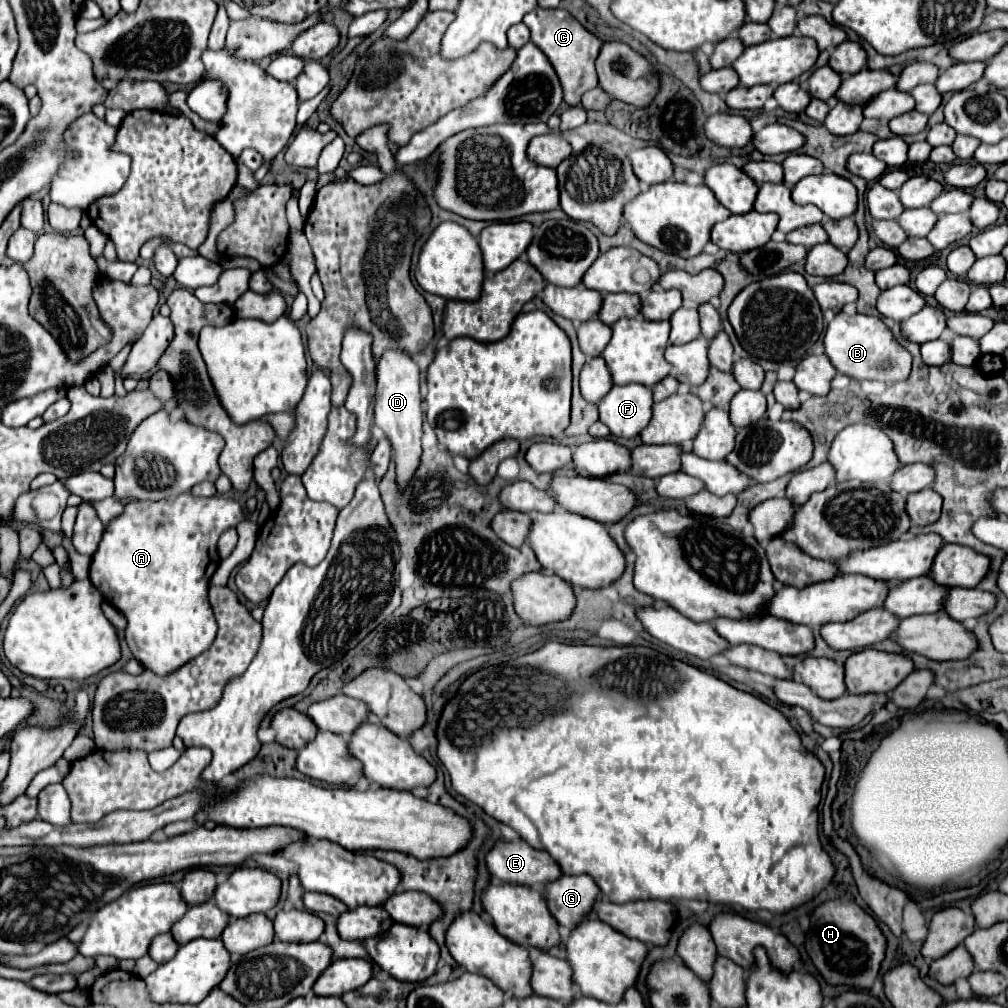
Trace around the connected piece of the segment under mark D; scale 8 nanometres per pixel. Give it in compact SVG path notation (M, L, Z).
M388 350L378 362L378 384L376 384L376 414L374 424L384 432L384 436L390 440L394 450L394 464L396 464L396 484L400 492L412 482L412 476L416 474L416 468L420 466L420 440L422 440L422 422L424 414L420 410L420 368L418 364L400 350Z

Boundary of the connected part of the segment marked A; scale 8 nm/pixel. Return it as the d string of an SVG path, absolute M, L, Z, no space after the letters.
M180 494L158 502L134 500L126 504L122 516L106 526L98 550L92 556L90 582L102 592L106 602L126 616L126 642L144 668L158 676L168 676L168 672L176 672L176 668L182 668L212 646L218 626L208 602L208 584L220 562L216 544L226 528L234 528L242 520L244 512L236 500L226 496L194 498L192 494Z

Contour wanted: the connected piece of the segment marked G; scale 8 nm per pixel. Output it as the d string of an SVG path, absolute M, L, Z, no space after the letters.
M586 874L562 876L560 880L546 886L546 902L552 916L570 932L580 920L584 920L584 916L592 914L598 896L598 884Z

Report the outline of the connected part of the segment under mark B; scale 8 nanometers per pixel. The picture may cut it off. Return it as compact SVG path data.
M840 312L828 324L824 346L834 368L856 380L880 380L886 384L902 382L910 376L912 354L894 338L890 328L876 316Z

